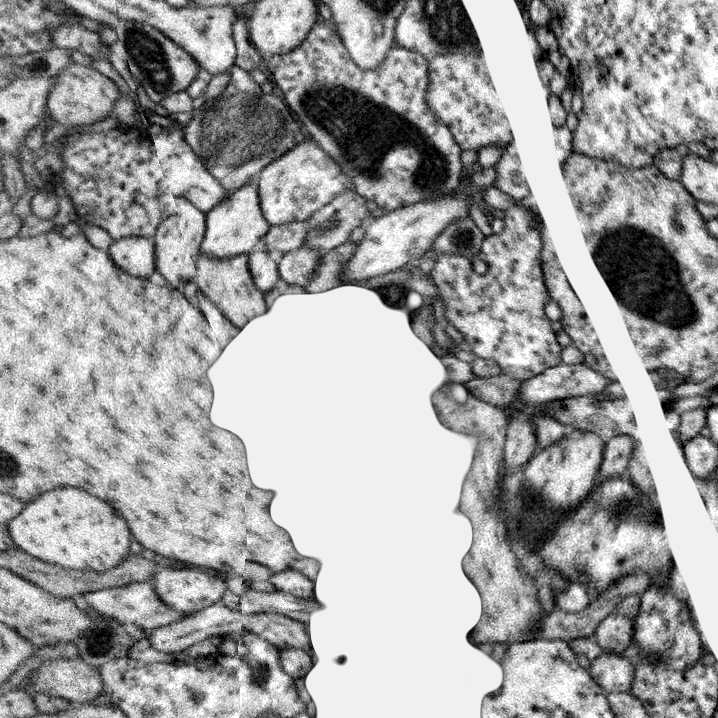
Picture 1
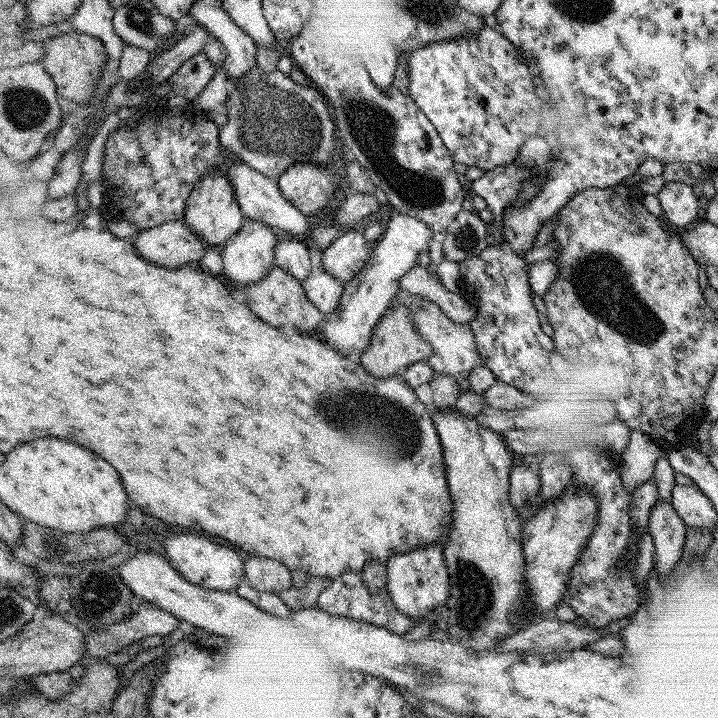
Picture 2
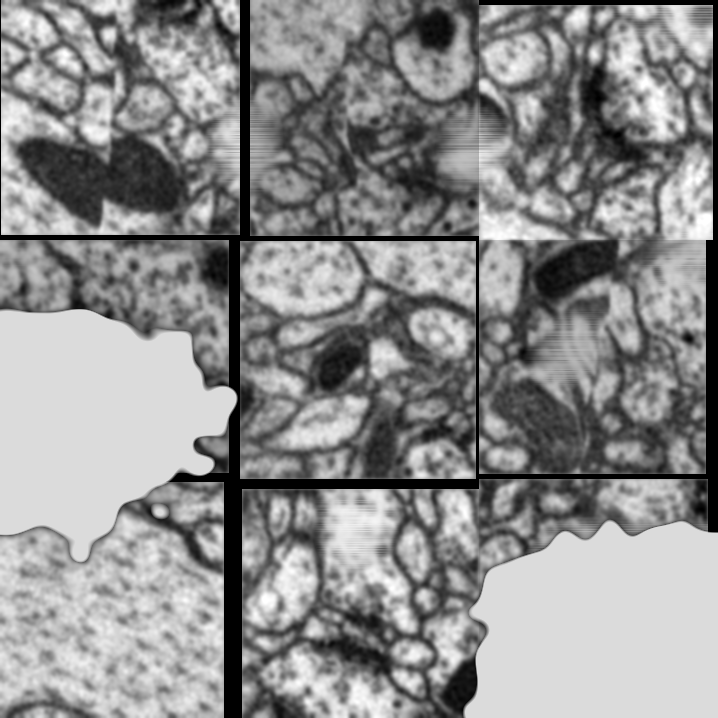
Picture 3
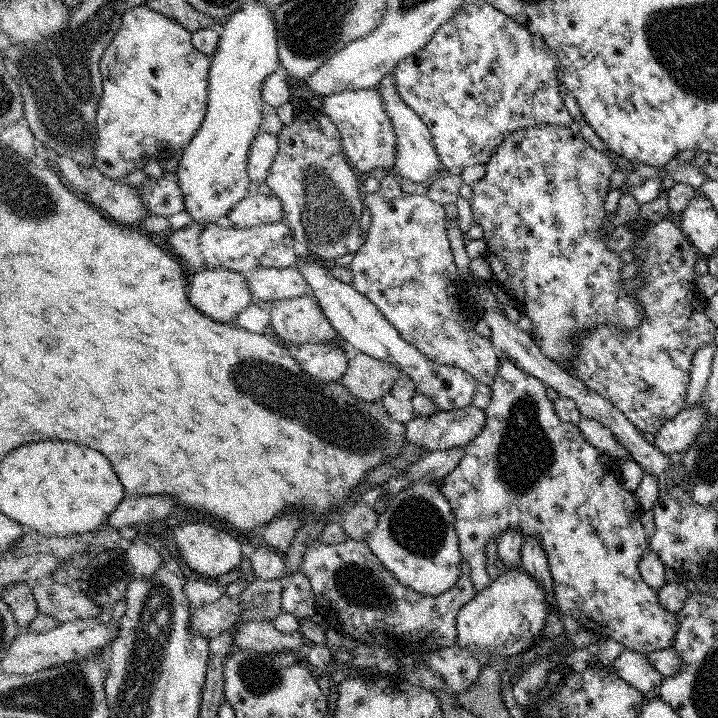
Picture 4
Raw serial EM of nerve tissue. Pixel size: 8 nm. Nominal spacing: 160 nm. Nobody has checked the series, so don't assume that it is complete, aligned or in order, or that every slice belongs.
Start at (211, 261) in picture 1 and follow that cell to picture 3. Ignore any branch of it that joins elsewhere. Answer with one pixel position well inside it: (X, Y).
(40, 79)

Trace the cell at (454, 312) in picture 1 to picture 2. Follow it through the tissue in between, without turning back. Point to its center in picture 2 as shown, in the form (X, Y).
(638, 72)

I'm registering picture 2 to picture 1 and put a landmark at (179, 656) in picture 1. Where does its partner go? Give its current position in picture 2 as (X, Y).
(183, 644)

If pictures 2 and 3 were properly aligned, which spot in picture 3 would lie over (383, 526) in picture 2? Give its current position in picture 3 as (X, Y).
(394, 25)

